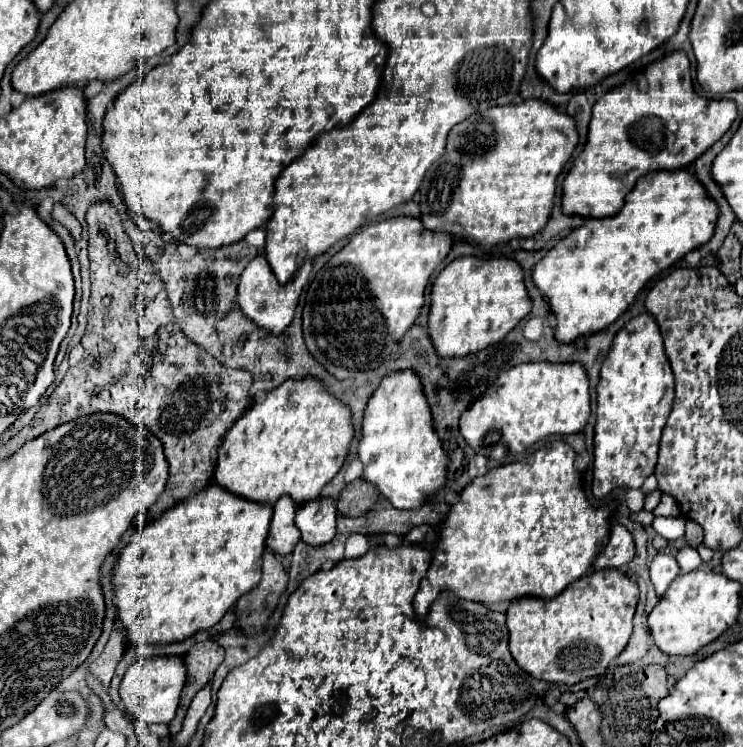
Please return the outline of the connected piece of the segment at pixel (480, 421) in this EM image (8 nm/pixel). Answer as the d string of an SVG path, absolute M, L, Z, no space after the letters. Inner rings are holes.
M521 363L501 373L491 389L461 415L459 431L475 453L507 461L549 435L581 433L589 415L589 379L579 363Z

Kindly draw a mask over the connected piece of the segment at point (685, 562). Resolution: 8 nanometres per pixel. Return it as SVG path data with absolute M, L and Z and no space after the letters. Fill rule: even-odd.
M683 547L679 553L677 553L677 563L679 563L679 567L681 567L681 573L689 573L689 571L695 571L695 569L699 569L701 567L701 557L699 557L699 553L697 553L697 549L693 549L693 547Z

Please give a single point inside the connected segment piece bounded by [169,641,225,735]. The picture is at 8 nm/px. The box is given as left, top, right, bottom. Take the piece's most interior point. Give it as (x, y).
(202, 661)

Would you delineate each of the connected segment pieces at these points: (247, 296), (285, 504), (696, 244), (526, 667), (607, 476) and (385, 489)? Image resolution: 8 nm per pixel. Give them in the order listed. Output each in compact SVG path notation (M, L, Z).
M263 255L255 257L245 271L239 277L239 287L237 287L237 303L241 307L241 313L251 319L257 327L269 331L269 333L283 333L291 321L293 321L293 313L299 301L299 295L303 291L303 285L307 283L307 277L311 273L311 261L307 261L285 285L277 283L277 279L273 277L273 271L269 269L269 263L265 263Z
M281 497L281 501L275 503L269 535L265 539L265 545L269 551L277 555L289 555L299 543L301 535L297 533L297 527L293 525L295 511L297 511L297 505L293 505L287 497Z
M681 169L677 173L649 173L641 177L633 191L629 191L625 197L625 205L617 215L605 219L587 219L533 267L533 283L541 295L547 297L549 307L557 317L555 339L559 343L573 343L581 335L595 333L611 325L621 313L627 311L635 295L653 275L665 271L677 259L685 257L693 249L699 249L713 237L717 217L719 209L715 201L707 197L703 185L693 173Z
M619 569L591 571L553 599L517 599L505 613L511 655L523 671L547 683L575 685L599 677L629 643L637 599L639 587Z
M649 313L637 315L615 335L599 373L591 485L595 499L607 497L617 487L639 489L653 473L673 395L673 373L657 323Z
M413 373L387 375L371 395L361 421L357 457L365 465L361 479L375 485L395 509L419 509L443 487L449 457L445 457L441 441L437 441L437 433L433 433L429 405L425 405L421 385L417 385Z

